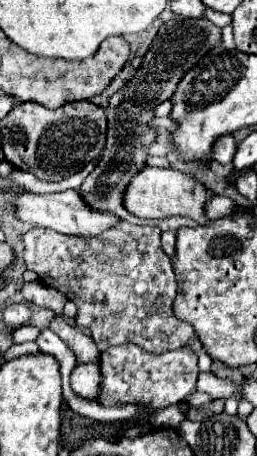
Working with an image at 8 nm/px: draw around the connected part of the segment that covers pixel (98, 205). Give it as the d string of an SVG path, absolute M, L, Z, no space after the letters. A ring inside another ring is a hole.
M175 17L175 19L165 21L161 25L157 37L153 39L153 45L145 53L143 63L139 65L139 69L135 73L135 77L119 93L111 95L109 107L105 109L109 129L107 129L107 143L105 143L105 149L101 155L101 163L93 169L93 173L83 181L83 185L79 189L83 199L87 199L89 207L95 207L95 211L111 211L113 215L119 215L121 219L137 223L137 225L143 225L143 223L157 225L157 227L161 227L161 231L177 231L183 225L189 225L189 227L197 225L195 221L181 216L149 219L149 221L133 217L123 207L123 191L127 189L127 183L131 183L131 179L139 171L143 171L143 167L147 165L149 147L157 139L157 131L153 131L149 127L151 121L155 119L153 109L159 103L159 101L155 101L157 95L167 95L165 99L169 99L175 93L179 79L183 79L183 75L199 59L203 59L203 55L207 55L217 45L221 45L221 27L213 25L205 17L203 19L179 19L179 17ZM141 129L149 129L149 131L141 131Z

